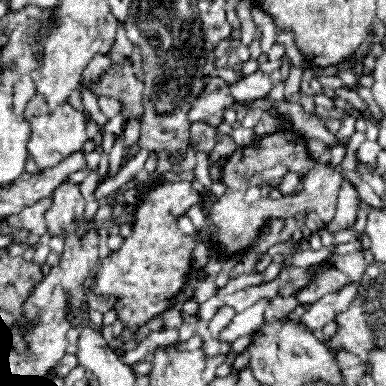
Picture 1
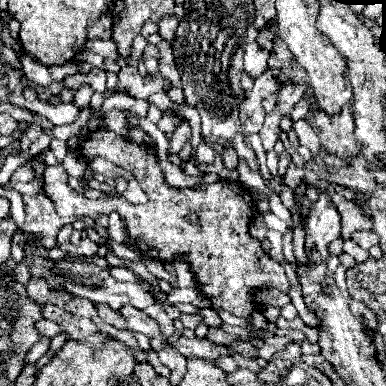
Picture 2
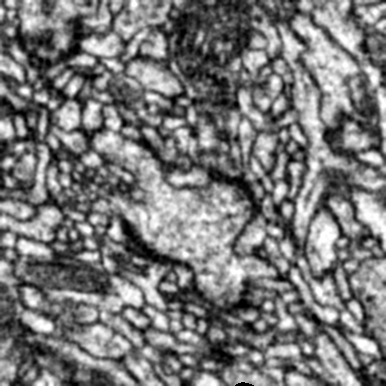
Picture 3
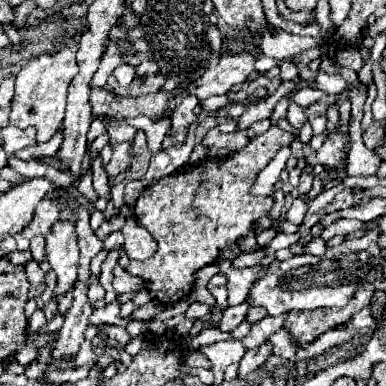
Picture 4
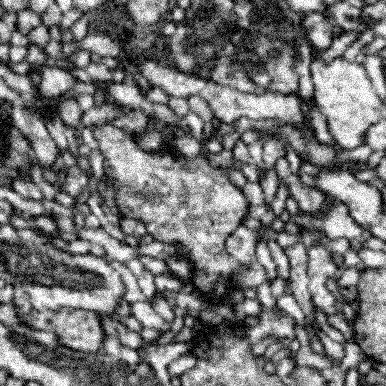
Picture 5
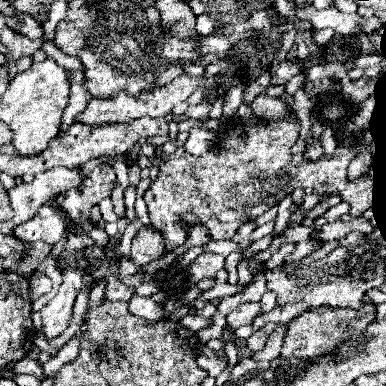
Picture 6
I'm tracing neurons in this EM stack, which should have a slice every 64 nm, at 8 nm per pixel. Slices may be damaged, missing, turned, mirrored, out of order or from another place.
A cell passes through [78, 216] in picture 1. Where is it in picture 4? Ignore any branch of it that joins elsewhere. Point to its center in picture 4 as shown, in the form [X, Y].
[63, 248]

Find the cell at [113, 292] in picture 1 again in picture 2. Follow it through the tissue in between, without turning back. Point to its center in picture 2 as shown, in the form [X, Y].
[229, 265]

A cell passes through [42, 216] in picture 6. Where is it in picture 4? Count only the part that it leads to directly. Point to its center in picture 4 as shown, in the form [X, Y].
[47, 213]

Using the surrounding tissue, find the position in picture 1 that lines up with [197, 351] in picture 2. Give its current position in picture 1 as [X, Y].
[188, 351]

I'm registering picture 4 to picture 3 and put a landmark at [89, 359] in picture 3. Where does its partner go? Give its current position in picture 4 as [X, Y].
[296, 359]

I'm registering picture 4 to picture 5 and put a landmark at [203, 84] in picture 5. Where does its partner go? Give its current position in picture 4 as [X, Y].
[182, 84]

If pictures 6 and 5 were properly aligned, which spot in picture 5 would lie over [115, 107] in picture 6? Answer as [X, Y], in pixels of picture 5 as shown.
[270, 107]

